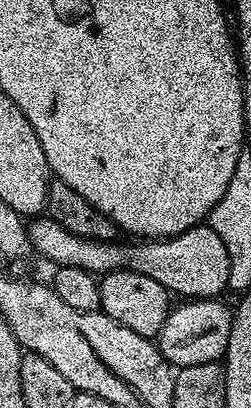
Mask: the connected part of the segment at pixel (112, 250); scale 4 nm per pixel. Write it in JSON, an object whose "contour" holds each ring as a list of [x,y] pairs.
{"contour":[[[48,216],[32,219],[28,223],[27,231],[30,247],[59,266],[79,266],[96,276],[126,269],[129,272],[145,274],[147,278],[154,278],[166,291],[173,294],[177,292],[188,299],[212,299],[222,295],[221,292],[228,287],[230,259],[226,246],[219,234],[207,224],[197,225],[177,236],[137,240],[129,246],[119,244],[117,240],[84,239],[71,234]]]}

